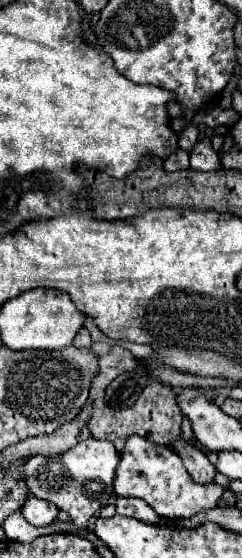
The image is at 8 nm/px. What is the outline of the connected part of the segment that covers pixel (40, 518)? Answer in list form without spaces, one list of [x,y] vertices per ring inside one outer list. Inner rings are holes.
[[[31,496],[31,498],[25,502],[21,514],[23,514],[25,520],[27,520],[29,524],[33,524],[33,526],[49,526],[51,522],[55,522],[55,518],[57,518],[57,514],[59,514],[59,508],[55,508],[55,504],[47,502],[47,500],[41,500],[41,498]]]

